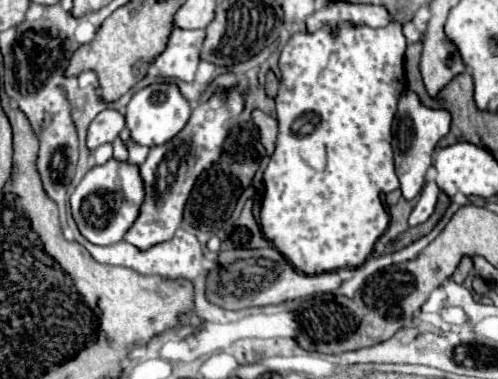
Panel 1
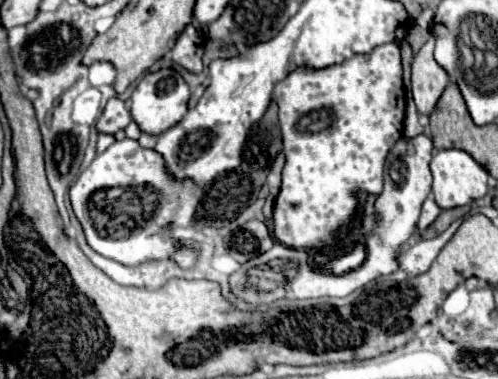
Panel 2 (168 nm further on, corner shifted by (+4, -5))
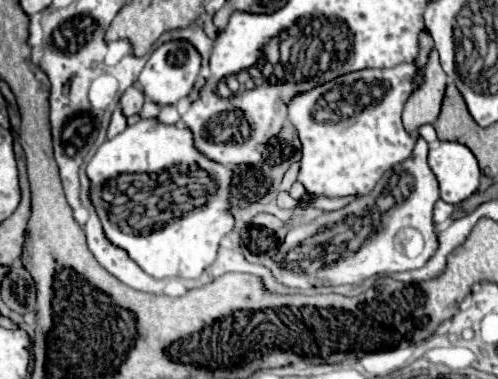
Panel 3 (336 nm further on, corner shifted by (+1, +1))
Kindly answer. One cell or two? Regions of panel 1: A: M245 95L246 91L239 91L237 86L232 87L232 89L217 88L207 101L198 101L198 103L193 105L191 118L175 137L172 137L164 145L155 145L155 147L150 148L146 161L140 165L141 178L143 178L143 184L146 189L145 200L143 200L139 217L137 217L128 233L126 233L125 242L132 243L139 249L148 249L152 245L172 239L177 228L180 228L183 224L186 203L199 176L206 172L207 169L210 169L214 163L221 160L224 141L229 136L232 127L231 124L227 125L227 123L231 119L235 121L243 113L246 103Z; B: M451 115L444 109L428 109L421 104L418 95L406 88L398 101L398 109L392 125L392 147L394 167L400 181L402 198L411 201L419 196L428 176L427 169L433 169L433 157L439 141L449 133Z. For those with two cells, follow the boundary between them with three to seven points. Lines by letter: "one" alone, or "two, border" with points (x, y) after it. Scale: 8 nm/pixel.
A: one
B: one

